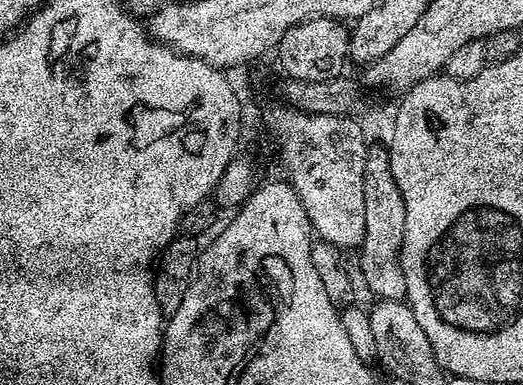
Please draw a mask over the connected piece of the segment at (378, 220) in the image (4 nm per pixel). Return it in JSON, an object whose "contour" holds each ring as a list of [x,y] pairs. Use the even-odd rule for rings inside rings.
{"contour":[[[382,145],[371,146],[367,153],[363,168],[363,211],[365,230],[363,242],[358,247],[362,277],[375,298],[401,300],[406,295],[405,273],[400,261],[402,235],[406,227],[406,207],[390,170],[389,153]]]}

